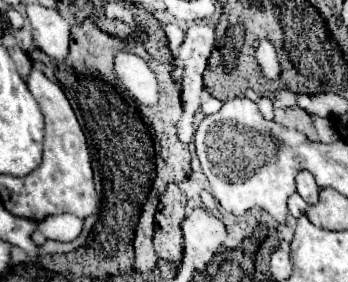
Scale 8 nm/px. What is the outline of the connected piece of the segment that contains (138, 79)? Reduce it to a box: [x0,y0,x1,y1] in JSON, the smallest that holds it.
[116,52,159,106]

